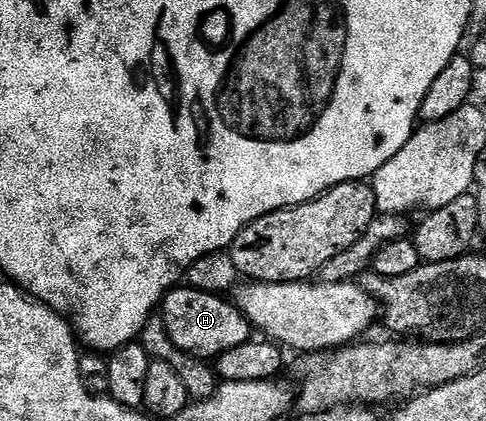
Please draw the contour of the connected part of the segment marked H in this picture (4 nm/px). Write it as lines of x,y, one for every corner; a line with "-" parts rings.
189,285
173,287
163,297
160,316
168,329
168,337
172,337
174,347
203,361
217,360
218,356
250,342
252,338
250,323
229,298
204,293

